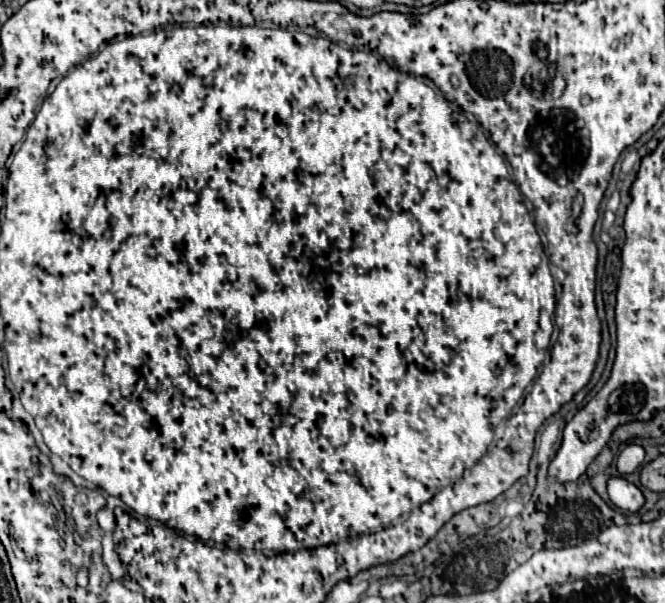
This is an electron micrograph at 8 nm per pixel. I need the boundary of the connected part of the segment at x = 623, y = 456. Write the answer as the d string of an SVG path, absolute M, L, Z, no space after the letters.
M626 445L624 451L618 455L618 461L616 461L616 469L618 469L618 475L630 475L634 473L642 461L644 461L644 449L640 445Z

